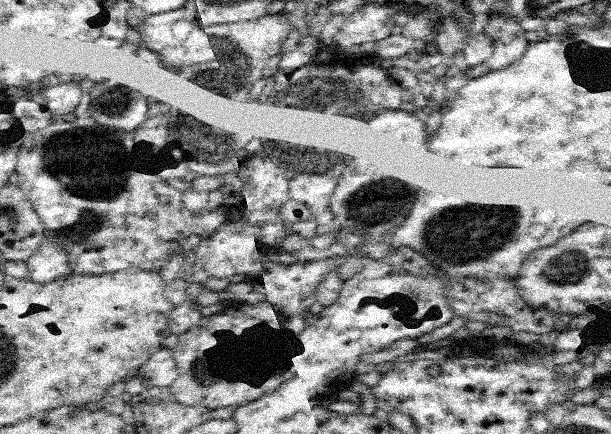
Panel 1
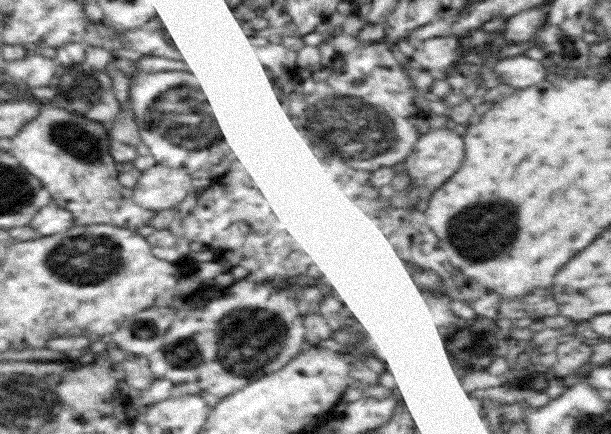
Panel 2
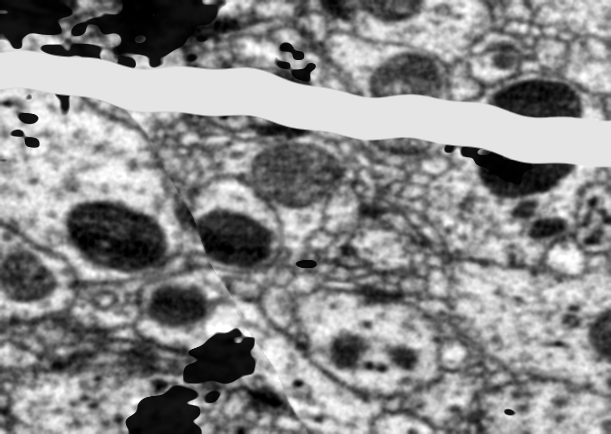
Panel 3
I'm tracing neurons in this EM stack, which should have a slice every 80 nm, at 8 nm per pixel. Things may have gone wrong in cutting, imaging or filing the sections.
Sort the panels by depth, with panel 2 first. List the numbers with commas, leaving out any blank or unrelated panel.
2, 1, 3

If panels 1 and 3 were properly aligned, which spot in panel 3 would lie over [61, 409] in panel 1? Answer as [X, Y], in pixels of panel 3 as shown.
[551, 380]

